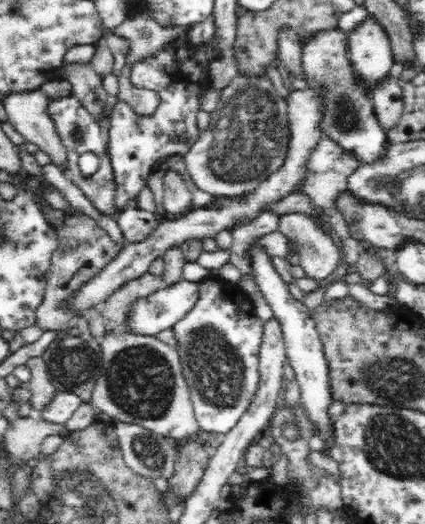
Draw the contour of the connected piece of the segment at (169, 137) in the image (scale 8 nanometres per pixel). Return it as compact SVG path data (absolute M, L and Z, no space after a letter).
M175 36L171 42L165 43L153 56L130 64L130 81L133 86L154 90L159 95L160 101L157 108L150 115L139 115L133 111L129 103L118 98L113 100L114 105L109 116L110 138L107 153L109 154L109 159L111 159L115 210L122 212L127 207L129 200L137 198L141 188L147 185L147 179L151 175L151 168L155 166L155 162L165 162L169 156L175 156L175 154L187 155L200 138L197 136L199 134L197 112L199 112L201 104L197 100L205 92L205 88L209 89L210 86L195 86L195 84L201 82L201 80L207 80L205 66L209 64L209 60L217 58L219 54L221 52L217 52L215 42L209 42L209 44L201 46L201 48L197 48L197 46L191 46L187 42L187 36L183 40Z

